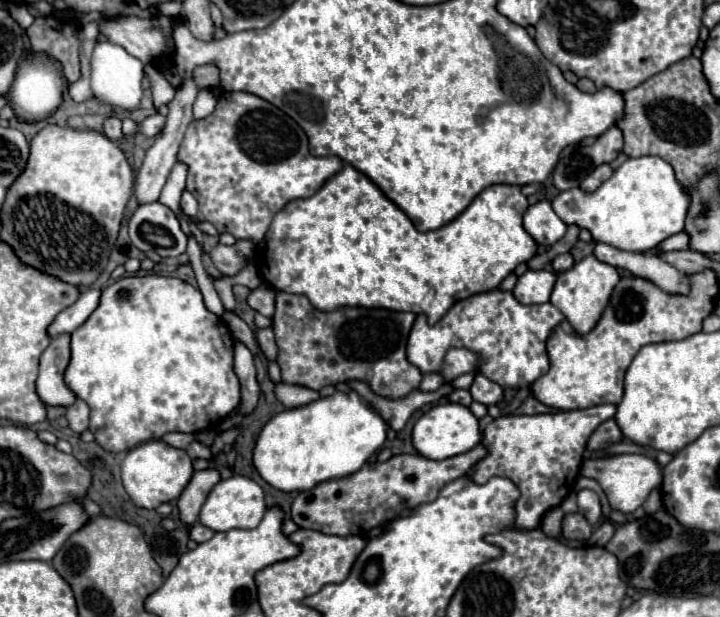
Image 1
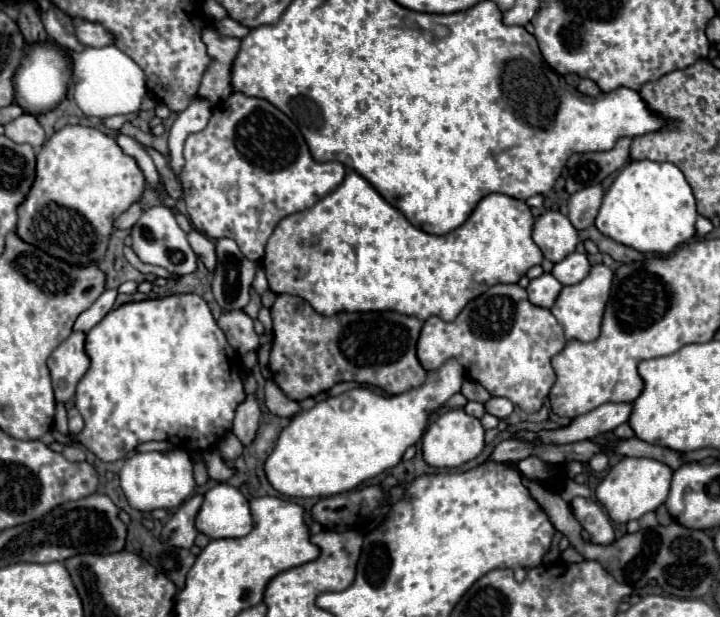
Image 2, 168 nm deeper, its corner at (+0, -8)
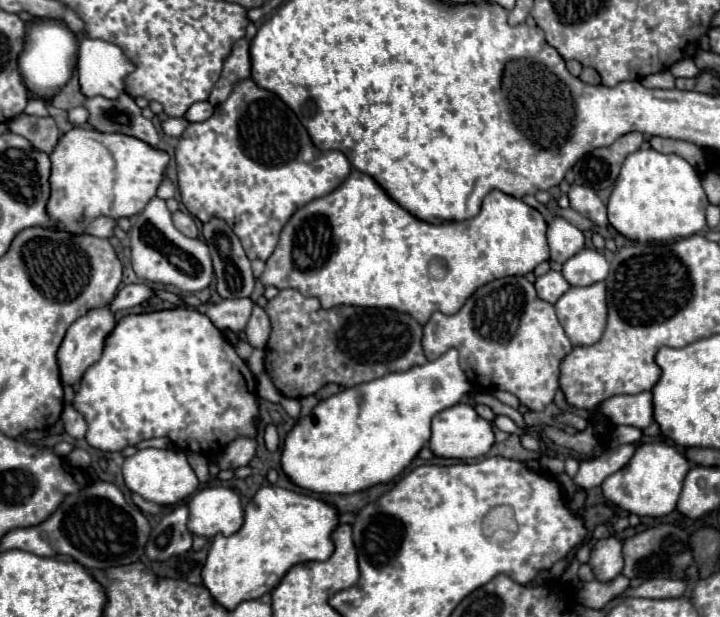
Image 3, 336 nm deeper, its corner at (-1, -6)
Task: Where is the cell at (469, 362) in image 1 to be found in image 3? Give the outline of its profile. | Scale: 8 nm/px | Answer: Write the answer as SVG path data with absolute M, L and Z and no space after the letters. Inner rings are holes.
M450 350L444 356L426 362L424 366L414 366L406 372L386 374L372 382L346 388L326 400L320 400L314 410L300 418L288 432L280 456L282 470L292 484L316 494L354 494L370 486L390 482L430 440L432 418L438 412L458 404L460 398L470 392L470 388L472 386L460 368L456 350Z

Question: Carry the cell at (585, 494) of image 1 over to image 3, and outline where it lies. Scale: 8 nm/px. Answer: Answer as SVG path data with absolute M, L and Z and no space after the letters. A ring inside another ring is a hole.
M616 536L600 539L592 547L590 552L590 566L594 568L594 574L598 580L606 582L622 571L622 548L621 540Z

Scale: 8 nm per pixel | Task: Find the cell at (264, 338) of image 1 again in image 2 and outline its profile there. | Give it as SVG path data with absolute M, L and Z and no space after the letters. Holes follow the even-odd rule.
M223 310L217 318L217 326L225 332L229 344L239 354L259 348L259 336L253 330L253 320L243 310Z

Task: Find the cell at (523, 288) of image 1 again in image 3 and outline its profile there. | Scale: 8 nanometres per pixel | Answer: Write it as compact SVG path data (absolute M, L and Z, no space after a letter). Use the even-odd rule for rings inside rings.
M550 270L550 272L546 272L544 276L536 278L534 286L536 286L538 296L540 296L542 300L550 302L550 304L554 304L554 302L570 288L570 284L564 280L564 276L562 276L560 272L554 272L554 270Z

